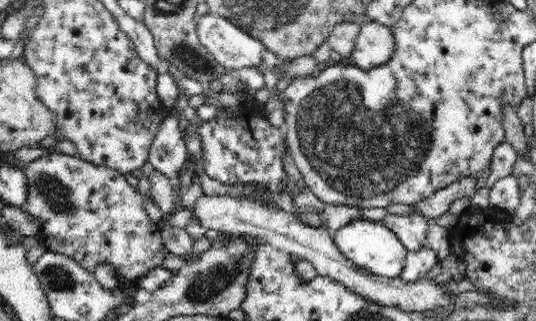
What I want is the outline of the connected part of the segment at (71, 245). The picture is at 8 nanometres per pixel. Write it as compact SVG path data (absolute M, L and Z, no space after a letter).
M58 151L27 163L23 172L27 177L27 202L22 208L42 223L38 236L46 250L75 259L91 273L100 263L109 264L118 275L133 281L154 268L163 267L169 251L163 244L159 225L151 221L145 211L145 196L125 181L123 173Z

